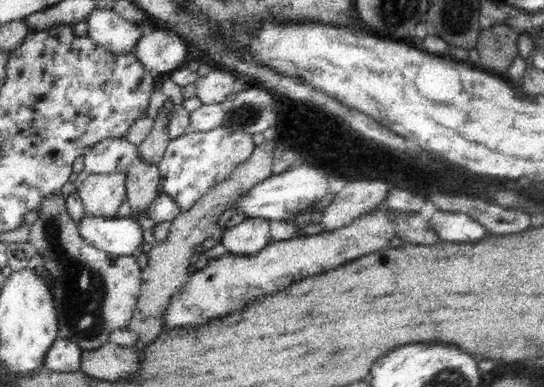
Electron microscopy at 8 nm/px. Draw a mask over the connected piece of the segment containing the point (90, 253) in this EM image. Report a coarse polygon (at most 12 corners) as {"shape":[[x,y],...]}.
{"shape":[[45,196],[29,242],[59,319],[83,350],[127,329],[142,269],[79,236]]}

